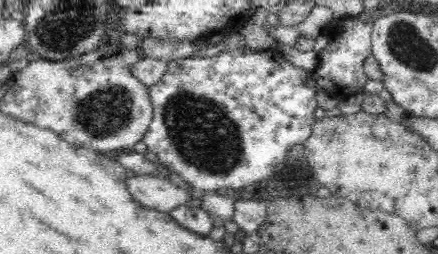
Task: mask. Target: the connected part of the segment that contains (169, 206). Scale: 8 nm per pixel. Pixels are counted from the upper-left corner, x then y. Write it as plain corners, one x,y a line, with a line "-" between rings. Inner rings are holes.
153,175
126,177
125,190
133,201
145,208
154,208
168,214
173,208
185,204
191,197
170,180

